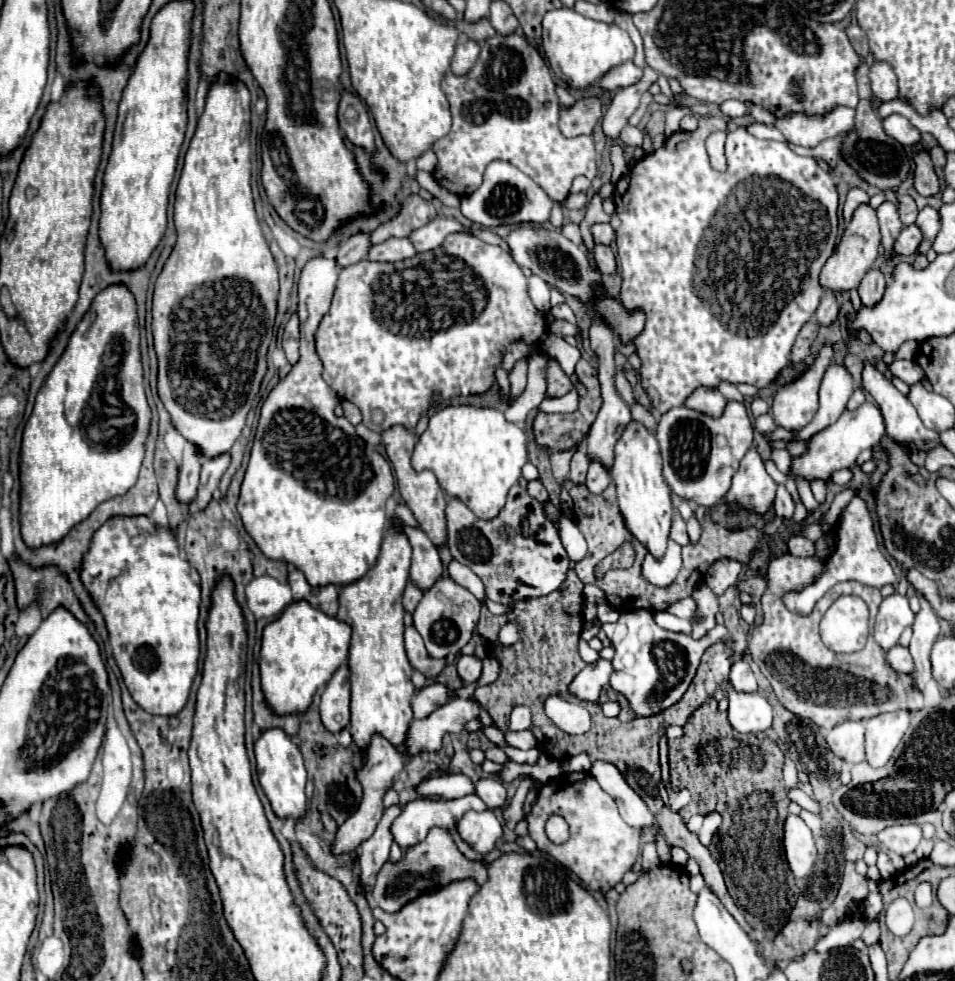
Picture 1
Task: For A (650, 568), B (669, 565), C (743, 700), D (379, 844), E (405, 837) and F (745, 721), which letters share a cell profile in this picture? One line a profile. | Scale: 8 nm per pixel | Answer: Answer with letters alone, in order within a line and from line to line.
A B
C F
D
E

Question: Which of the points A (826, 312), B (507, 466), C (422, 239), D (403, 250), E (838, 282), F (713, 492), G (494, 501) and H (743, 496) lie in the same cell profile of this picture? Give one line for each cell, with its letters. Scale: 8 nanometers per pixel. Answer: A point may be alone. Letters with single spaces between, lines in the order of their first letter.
A
B G
C
D
E
F
H

